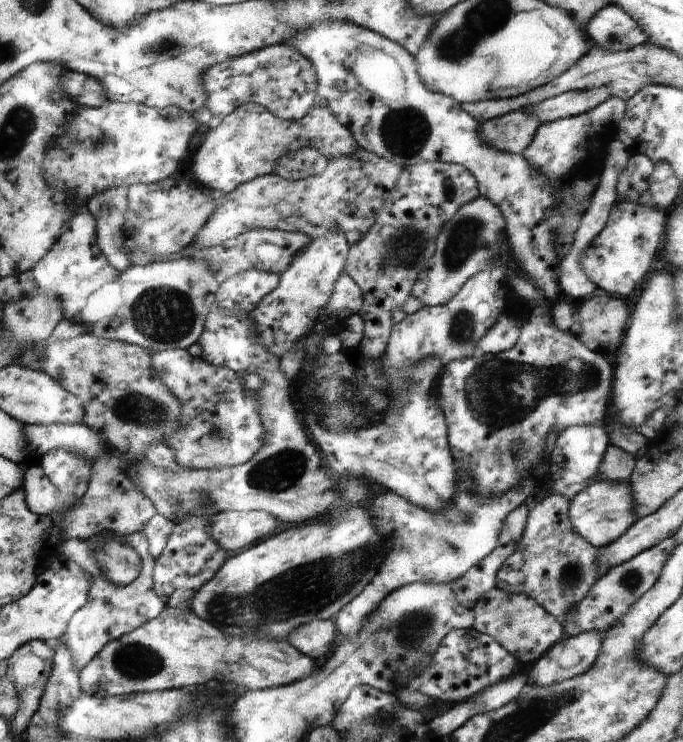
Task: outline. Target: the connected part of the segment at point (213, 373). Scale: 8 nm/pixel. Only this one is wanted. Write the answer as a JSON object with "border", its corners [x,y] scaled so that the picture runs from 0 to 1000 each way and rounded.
{"border":[[[272,470],[237,473],[224,480],[224,485],[243,518],[261,536],[266,536],[266,547],[272,547],[266,580],[249,590],[247,598],[266,629],[328,632],[351,628],[387,604],[389,580],[384,569],[382,539],[375,527],[360,523],[346,501],[307,491],[297,480],[284,481]]]}

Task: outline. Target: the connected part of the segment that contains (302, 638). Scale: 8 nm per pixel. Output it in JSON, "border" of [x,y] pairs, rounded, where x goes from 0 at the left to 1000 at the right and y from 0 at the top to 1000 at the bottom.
{"border":[[[460,836],[442,844],[442,849],[425,854],[422,865],[442,880],[452,881],[454,887],[464,888],[477,876],[477,871],[492,863],[489,849],[492,842],[488,836]]]}

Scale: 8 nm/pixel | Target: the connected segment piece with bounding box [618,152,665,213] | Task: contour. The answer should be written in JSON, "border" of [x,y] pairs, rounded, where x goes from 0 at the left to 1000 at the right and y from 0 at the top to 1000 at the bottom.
{"border":[[[924,205],[908,232],[905,243],[905,267],[919,272],[934,272],[940,278],[952,278],[960,283],[974,286],[969,280],[960,280],[952,261],[949,261],[949,240],[958,229],[958,220],[943,208]]]}

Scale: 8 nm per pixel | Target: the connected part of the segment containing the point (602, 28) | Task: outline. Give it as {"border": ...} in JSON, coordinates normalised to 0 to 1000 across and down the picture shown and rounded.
{"border":[[[890,7],[857,32],[858,43],[884,67],[917,69],[949,57],[949,46],[908,8]]]}

